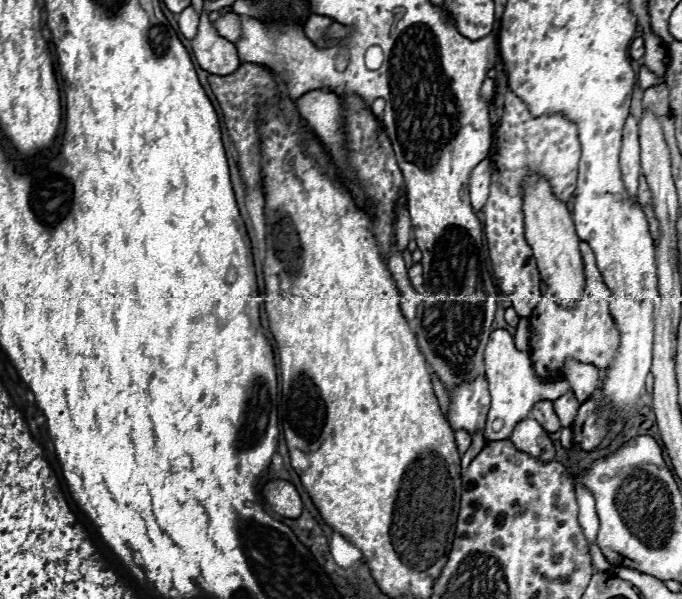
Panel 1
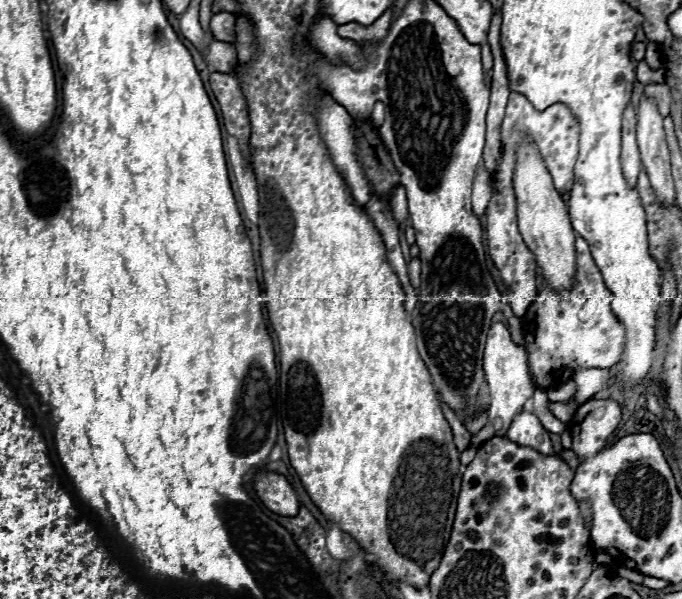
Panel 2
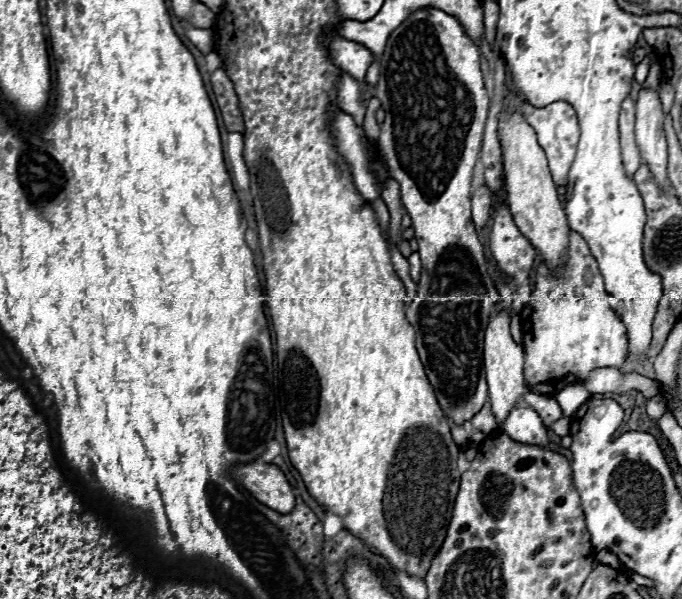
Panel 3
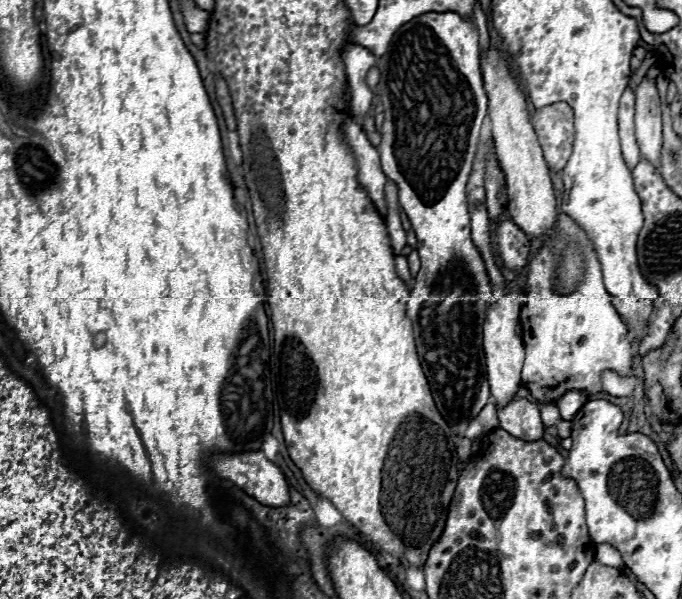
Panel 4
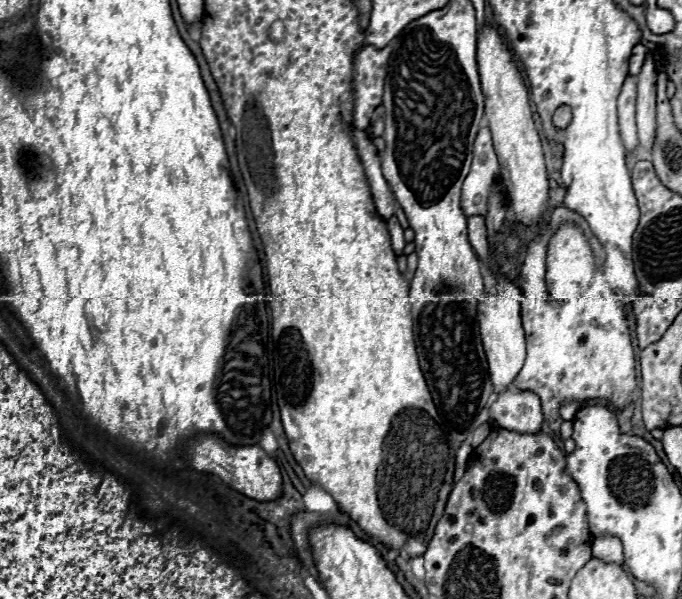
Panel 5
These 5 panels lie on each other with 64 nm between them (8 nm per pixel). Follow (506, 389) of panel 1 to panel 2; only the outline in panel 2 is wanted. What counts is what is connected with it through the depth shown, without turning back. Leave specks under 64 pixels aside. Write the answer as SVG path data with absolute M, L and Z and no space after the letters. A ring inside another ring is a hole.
M494 324L488 332L486 350L484 350L484 372L490 388L490 408L488 408L488 424L474 438L472 444L482 444L494 436L506 436L512 418L524 410L524 404L534 396L538 386L532 382L528 374L528 354L524 348L512 342L510 332L504 324ZM566 382L564 386L558 386L556 390L550 390L548 394L548 400L574 400L574 394L576 394L576 386L574 382Z

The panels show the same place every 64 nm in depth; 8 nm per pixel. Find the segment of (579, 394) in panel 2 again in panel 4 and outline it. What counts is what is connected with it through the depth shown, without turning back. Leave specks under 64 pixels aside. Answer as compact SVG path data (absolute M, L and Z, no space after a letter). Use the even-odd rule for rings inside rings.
M608 370L608 372L602 372L600 374L600 384L602 384L602 390L612 394L612 396L630 396L632 390L642 384L644 386L644 380L638 378L638 376L628 376L628 378L620 378L616 372Z

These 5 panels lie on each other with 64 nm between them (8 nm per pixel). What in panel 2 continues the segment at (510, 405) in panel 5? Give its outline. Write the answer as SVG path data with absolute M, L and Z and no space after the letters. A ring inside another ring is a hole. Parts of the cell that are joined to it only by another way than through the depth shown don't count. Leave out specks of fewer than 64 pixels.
M528 410L514 416L506 436L512 442L516 442L518 446L528 446L528 448L532 448L532 450L536 450L540 454L548 454L548 456L554 454L550 434L542 428L540 420Z

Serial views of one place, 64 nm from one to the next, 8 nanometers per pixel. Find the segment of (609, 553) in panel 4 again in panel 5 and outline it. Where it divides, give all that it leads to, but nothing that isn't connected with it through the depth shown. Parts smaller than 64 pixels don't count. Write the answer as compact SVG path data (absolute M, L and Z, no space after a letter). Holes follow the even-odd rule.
M600 536L594 538L592 542L592 554L604 562L612 564L624 564L624 554L622 554L622 544L614 536Z

